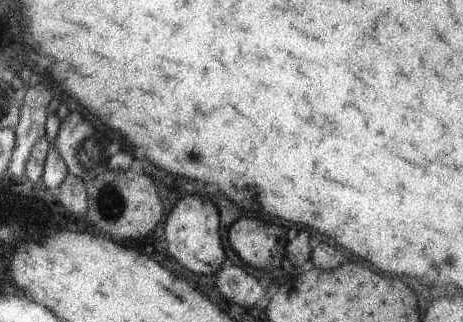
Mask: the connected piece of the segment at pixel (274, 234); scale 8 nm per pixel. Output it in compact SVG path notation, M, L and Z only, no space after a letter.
M242 215L235 220L227 228L228 244L230 248L239 256L242 262L254 266L254 268L262 268L262 270L274 270L280 264L288 266L288 262L298 268L302 266L304 260L308 260L310 254L310 246L308 246L308 234L304 230L300 230L294 238L287 240L284 238L284 228L276 226L276 224L268 224L264 220L256 220L256 218L248 218Z

